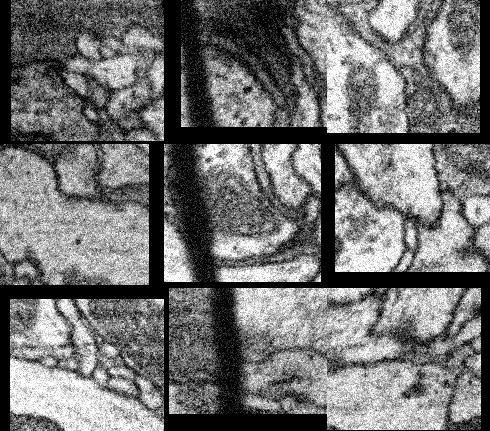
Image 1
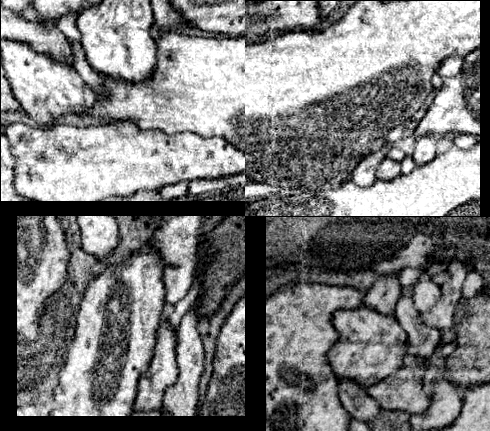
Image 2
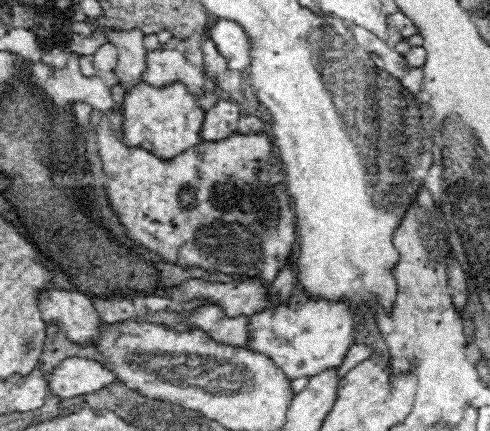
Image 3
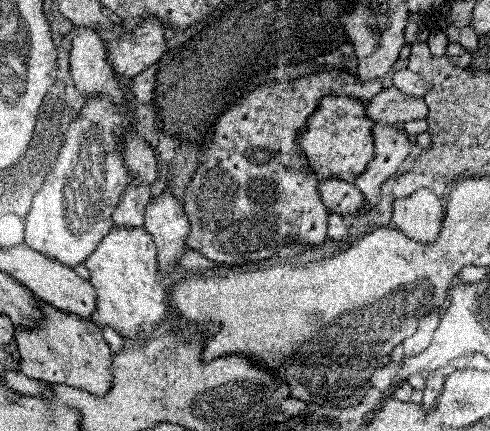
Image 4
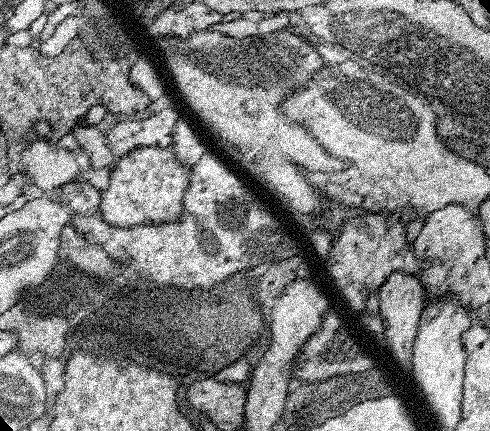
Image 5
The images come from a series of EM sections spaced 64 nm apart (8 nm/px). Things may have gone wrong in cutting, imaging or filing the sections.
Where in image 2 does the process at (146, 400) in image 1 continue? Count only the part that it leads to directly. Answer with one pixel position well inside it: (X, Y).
(365, 175)

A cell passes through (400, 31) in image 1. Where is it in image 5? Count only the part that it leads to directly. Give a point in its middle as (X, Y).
(295, 316)

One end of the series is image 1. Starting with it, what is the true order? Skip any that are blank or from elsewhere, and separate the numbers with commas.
1, 2, 3, 4, 5

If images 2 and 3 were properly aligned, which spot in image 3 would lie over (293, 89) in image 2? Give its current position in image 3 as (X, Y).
(333, 156)

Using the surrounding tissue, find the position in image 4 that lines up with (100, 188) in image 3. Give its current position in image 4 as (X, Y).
(274, 71)

